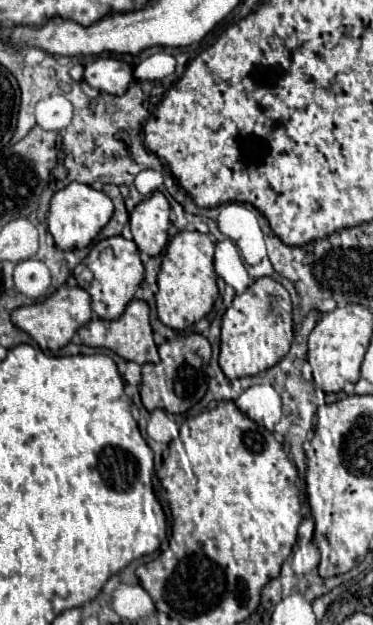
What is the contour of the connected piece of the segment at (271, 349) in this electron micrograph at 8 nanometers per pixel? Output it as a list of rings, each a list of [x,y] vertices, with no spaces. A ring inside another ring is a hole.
[[[256,279],[242,295],[236,295],[222,317],[220,367],[228,379],[258,375],[274,367],[292,343],[292,305],[288,291],[274,279]]]

